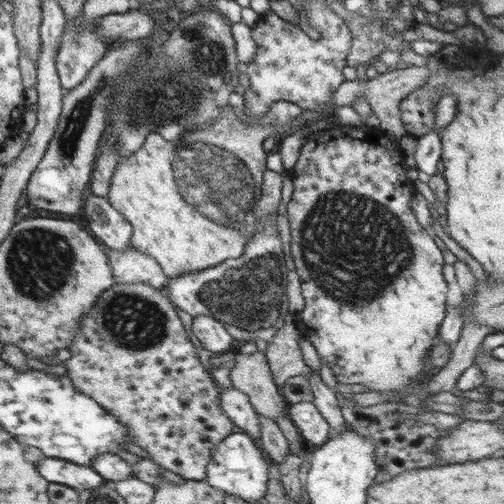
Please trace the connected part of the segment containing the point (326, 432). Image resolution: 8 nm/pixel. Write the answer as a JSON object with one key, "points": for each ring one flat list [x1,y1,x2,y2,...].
{"points":[[289,404,288,417,298,428,309,448,320,447,330,440,332,430,313,404]]}

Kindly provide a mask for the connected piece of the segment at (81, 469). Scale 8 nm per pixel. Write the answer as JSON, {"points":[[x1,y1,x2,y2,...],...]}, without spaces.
{"points":[[44,457,35,465,40,476,48,480,48,483,62,484,80,490,100,490,105,480,92,467,77,465,64,459]]}

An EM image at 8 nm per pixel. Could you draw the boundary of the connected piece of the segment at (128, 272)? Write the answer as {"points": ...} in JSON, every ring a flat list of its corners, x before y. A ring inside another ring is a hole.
{"points":[[110,247,104,250,108,252,107,257,113,268,116,283,148,283,169,298,169,277,164,274,163,268,160,268,154,258,134,247,125,251,117,251]]}

